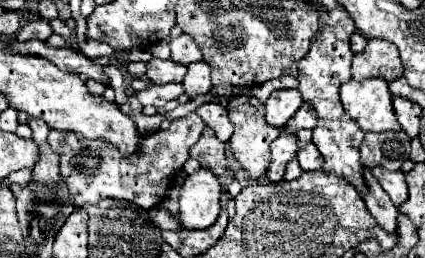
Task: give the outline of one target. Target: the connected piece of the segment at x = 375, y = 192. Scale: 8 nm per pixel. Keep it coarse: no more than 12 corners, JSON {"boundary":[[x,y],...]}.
{"boundary":[[364,171],[366,209],[388,233],[398,229],[398,207],[380,183]]}

